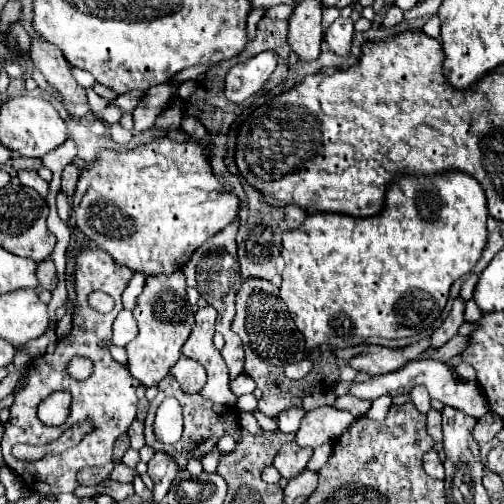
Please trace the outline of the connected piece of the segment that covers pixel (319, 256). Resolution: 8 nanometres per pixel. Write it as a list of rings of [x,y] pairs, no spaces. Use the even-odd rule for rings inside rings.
[[[461,171],[433,175],[433,177],[413,177],[413,175],[397,177],[387,187],[385,209],[375,217],[365,217],[363,219],[363,217],[349,217],[349,215],[343,215],[343,213],[325,213],[325,211],[309,215],[305,219],[303,227],[299,227],[295,231],[287,231],[287,235],[283,235],[283,251],[281,251],[281,257],[285,259],[281,299],[287,303],[287,309],[293,317],[293,321],[295,321],[297,329],[303,333],[305,345],[309,349],[321,347],[321,345],[329,345],[329,347],[335,347],[335,349],[345,349],[345,347],[357,347],[357,345],[365,343],[365,339],[369,339],[369,337],[401,339],[401,337],[411,337],[411,335],[419,335],[419,333],[427,331],[441,317],[441,313],[447,305],[451,285],[459,277],[471,273],[475,263],[481,259],[481,253],[487,245],[487,227],[485,227],[487,217],[489,217],[489,211],[487,211],[487,199],[485,199],[483,187],[479,187],[479,183],[475,179],[463,175]]]

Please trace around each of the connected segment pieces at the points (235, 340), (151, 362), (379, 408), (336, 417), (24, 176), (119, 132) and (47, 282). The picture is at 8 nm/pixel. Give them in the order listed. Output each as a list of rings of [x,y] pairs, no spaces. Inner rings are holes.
[[[239,221],[233,223],[231,227],[225,227],[225,231],[221,231],[219,235],[207,239],[207,243],[203,243],[203,247],[199,247],[195,251],[195,255],[189,259],[189,263],[183,267],[187,285],[199,289],[199,295],[217,311],[217,331],[225,337],[225,347],[223,347],[221,355],[227,363],[231,379],[235,379],[239,373],[243,373],[243,345],[241,345],[239,335],[235,335],[231,331],[231,321],[235,317],[235,293],[241,285],[239,263],[237,263],[237,243],[235,243],[237,225],[239,225]]]
[[[181,271],[173,275],[147,277],[143,293],[137,297],[133,317],[139,325],[139,335],[125,347],[129,373],[139,379],[145,387],[157,385],[181,357],[181,347],[187,341],[193,327],[193,309],[187,301],[185,279]]]
[[[379,397],[379,399],[375,399],[375,401],[373,401],[373,405],[371,405],[371,409],[369,409],[367,417],[369,417],[369,419],[383,421],[383,419],[385,419],[385,415],[389,413],[389,407],[391,407],[391,405],[393,405],[391,397]]]
[[[317,407],[305,413],[301,427],[295,435],[299,447],[319,447],[325,443],[333,443],[347,429],[347,425],[355,417],[349,411],[339,411],[335,407]]]
[[[19,169],[17,177],[19,177],[19,181],[21,181],[23,185],[29,185],[31,189],[35,189],[35,191],[39,191],[41,195],[45,195],[45,197],[47,197],[49,183],[47,183],[47,181],[43,181],[43,179],[37,175],[37,171],[33,171],[33,169]]]
[[[119,123],[111,127],[111,139],[113,139],[117,145],[127,145],[127,143],[131,141],[131,137],[133,137],[133,135],[131,135],[131,131],[123,129]]]
[[[47,257],[45,261],[39,263],[39,267],[37,267],[37,275],[39,275],[41,289],[53,291],[53,289],[57,287],[57,269],[55,269],[55,263],[53,263],[51,257]]]

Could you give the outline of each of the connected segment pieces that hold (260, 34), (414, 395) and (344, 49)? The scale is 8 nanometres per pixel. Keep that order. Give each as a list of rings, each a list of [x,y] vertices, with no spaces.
[[[263,17],[257,23],[257,35],[253,37],[253,41],[247,43],[247,47],[235,57],[237,61],[243,59],[251,59],[253,55],[257,55],[259,51],[277,51],[281,63],[289,63],[289,45],[287,45],[287,21],[275,21],[269,17]]]
[[[415,387],[415,389],[411,391],[411,401],[415,403],[415,407],[417,407],[421,413],[427,413],[427,411],[431,409],[431,405],[429,405],[431,397],[429,397],[429,393],[427,393],[425,387]]]
[[[337,17],[327,35],[325,35],[325,41],[329,45],[329,49],[335,53],[335,55],[347,55],[349,49],[351,49],[351,39],[353,39],[353,21],[351,19],[343,19],[343,17]]]

